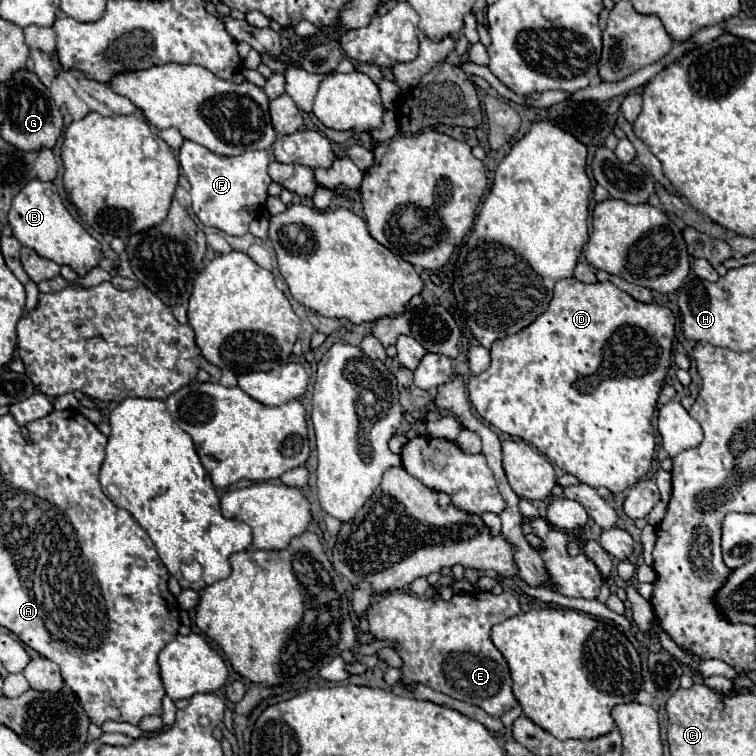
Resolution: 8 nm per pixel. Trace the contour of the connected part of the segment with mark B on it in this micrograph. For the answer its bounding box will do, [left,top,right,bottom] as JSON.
[8,180,102,276]

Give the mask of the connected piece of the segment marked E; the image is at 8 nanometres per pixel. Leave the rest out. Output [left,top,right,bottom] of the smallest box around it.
[366,590,520,716]

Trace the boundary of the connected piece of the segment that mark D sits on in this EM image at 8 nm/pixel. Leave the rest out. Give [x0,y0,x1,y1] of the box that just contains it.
[468,278,674,492]

